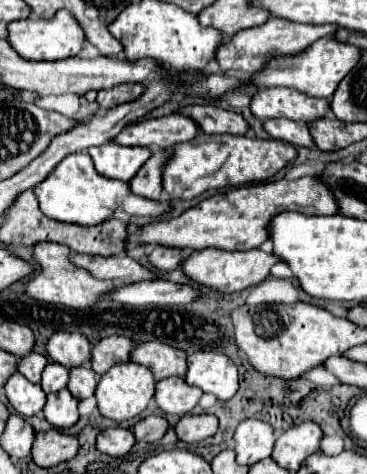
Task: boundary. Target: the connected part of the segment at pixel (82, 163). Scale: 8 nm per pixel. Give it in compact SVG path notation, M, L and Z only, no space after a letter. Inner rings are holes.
M75 153L65 157L65 161L57 165L51 177L47 177L41 185L35 185L33 191L39 199L41 211L49 219L75 223L81 227L91 227L91 225L109 221L115 209L123 209L127 215L139 215L139 217L161 217L163 213L171 211L169 201L151 201L151 199L133 195L129 189L129 183L99 175L89 153Z

